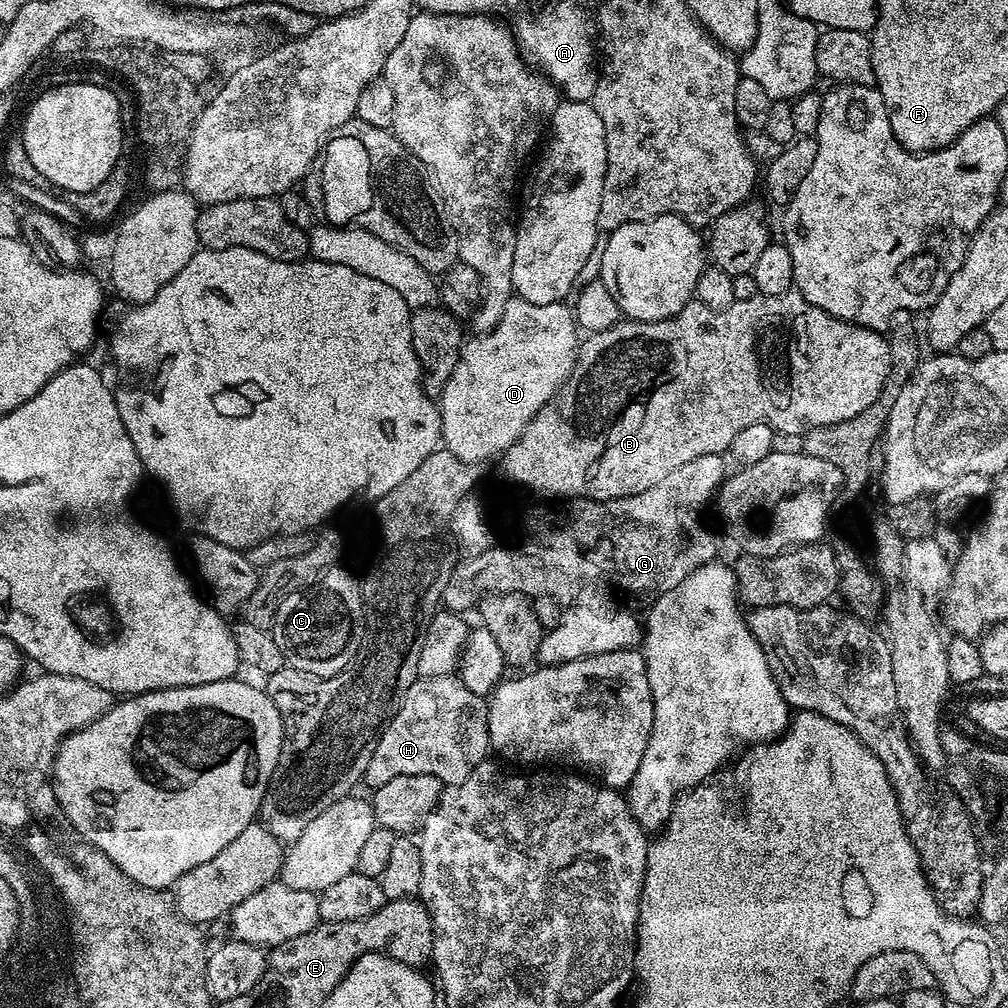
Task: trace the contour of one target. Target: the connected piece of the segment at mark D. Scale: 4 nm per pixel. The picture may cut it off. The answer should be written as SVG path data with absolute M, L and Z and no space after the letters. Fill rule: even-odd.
M519 298L506 302L506 310L502 310L502 318L498 322L498 326L494 326L494 330L483 334L476 334L471 338L465 339L460 349L458 366L454 366L454 374L450 374L450 382L446 382L442 394L438 397L440 434L443 447L451 451L457 460L465 460L468 463L474 464L487 462L486 460L490 459L491 456L499 457L503 454L522 434L522 430L526 430L526 426L536 417L538 410L542 410L542 406L549 404L552 400L552 395L568 380L572 367L576 365L576 353L578 351L578 336L576 340L576 335L578 335L576 318L573 309L567 303L561 302L551 304L550 306L538 306L534 302L526 302Z

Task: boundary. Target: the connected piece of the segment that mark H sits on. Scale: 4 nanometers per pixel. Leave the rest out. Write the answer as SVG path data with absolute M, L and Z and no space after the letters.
M456 674L417 678L410 690L406 690L404 701L386 726L382 738L378 738L378 746L374 746L374 758L370 758L370 766L366 766L363 783L375 790L386 786L390 778L398 778L402 774L430 774L438 778L441 785L460 784L486 759L489 752L488 706L485 697L474 694Z

